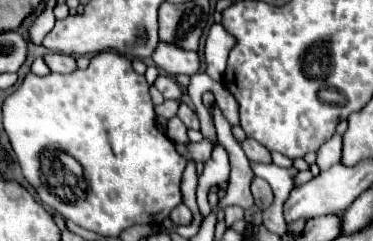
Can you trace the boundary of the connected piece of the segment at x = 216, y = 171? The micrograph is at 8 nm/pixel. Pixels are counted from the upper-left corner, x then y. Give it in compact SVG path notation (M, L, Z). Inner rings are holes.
M221 145L213 147L211 159L205 163L203 173L199 175L199 185L197 185L196 197L197 204L201 214L206 218L211 212L208 202L208 193L211 187L219 185L221 189L227 187L227 179L229 179L229 157L227 151Z

